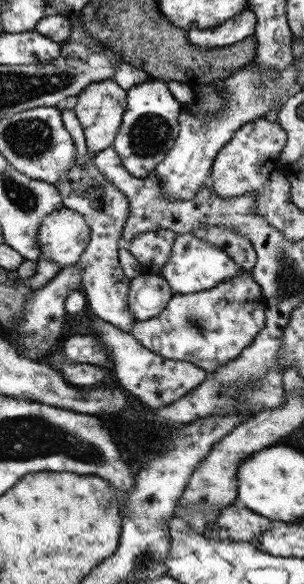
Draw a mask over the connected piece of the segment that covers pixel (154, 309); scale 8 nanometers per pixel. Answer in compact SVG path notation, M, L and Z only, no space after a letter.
M142 273L131 279L128 307L136 321L146 321L157 316L173 295L173 289L161 275Z

